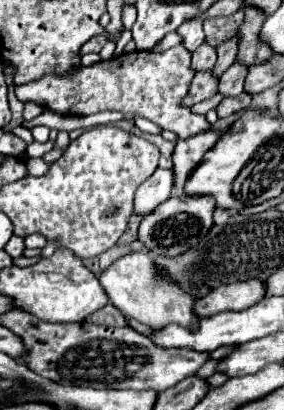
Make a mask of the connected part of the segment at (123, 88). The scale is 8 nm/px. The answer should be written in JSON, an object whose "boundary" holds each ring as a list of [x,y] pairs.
{"boundary":[[[182,45],[162,53],[122,53],[120,57],[98,61],[90,67],[70,69],[70,73],[62,77],[40,77],[38,81],[16,85],[16,97],[22,103],[34,101],[58,115],[84,117],[102,111],[120,111],[128,123],[134,123],[134,115],[140,115],[160,125],[162,129],[174,131],[180,139],[186,139],[212,127],[204,115],[196,115],[190,111],[190,107],[182,105],[182,99],[186,97],[194,77],[190,57],[192,53]]]}

